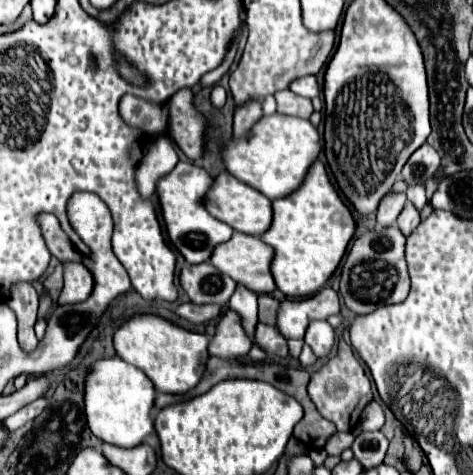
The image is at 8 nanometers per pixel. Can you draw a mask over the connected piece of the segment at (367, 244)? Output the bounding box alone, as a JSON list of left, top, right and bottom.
[340,193,420,315]

